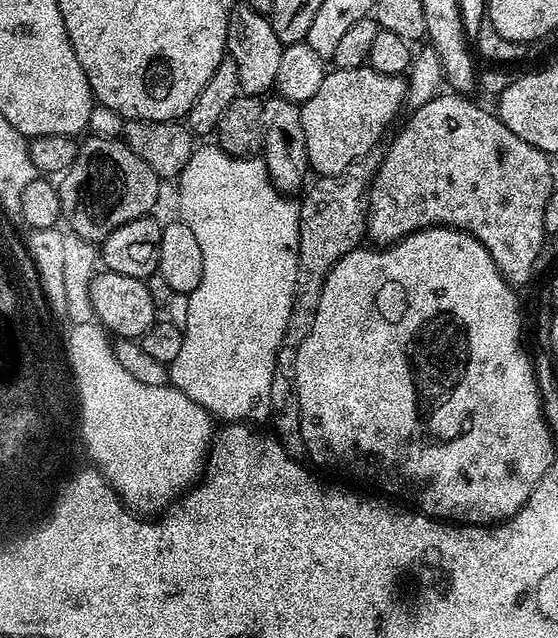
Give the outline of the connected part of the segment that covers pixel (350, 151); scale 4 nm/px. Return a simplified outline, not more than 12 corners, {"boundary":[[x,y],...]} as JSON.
{"boundary":[[325,73],[300,107],[309,167],[373,153],[406,102],[401,75]]}

